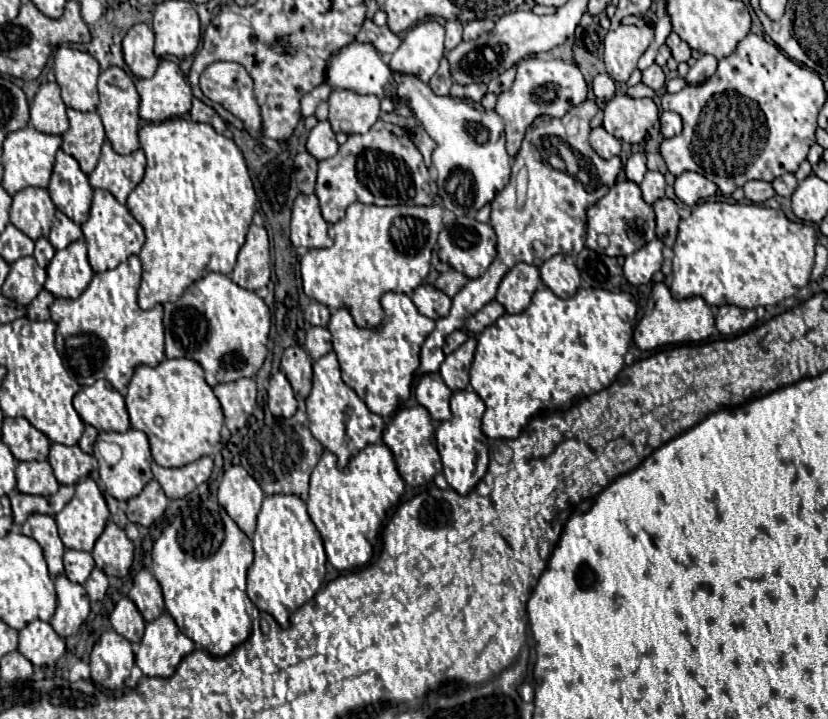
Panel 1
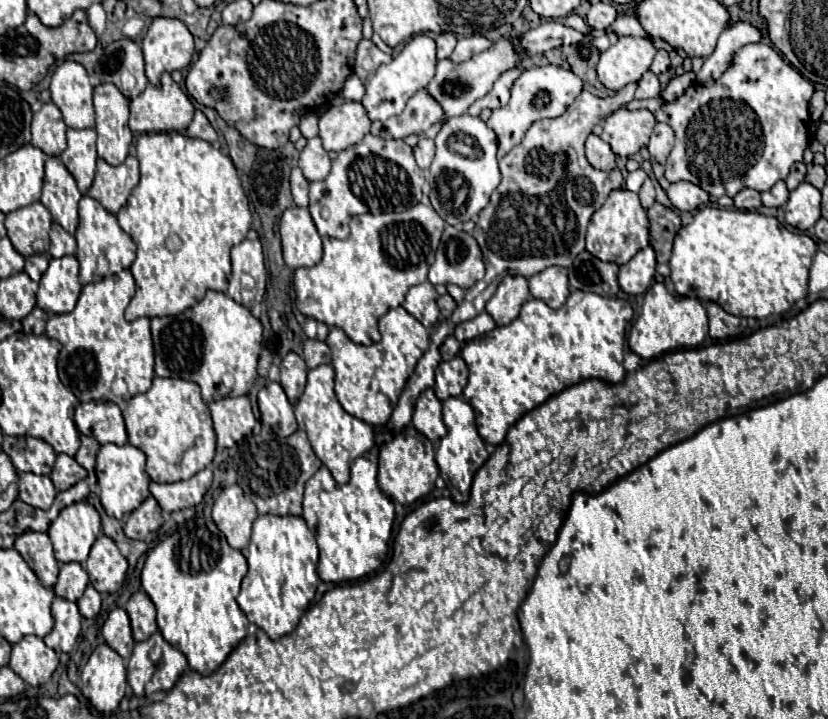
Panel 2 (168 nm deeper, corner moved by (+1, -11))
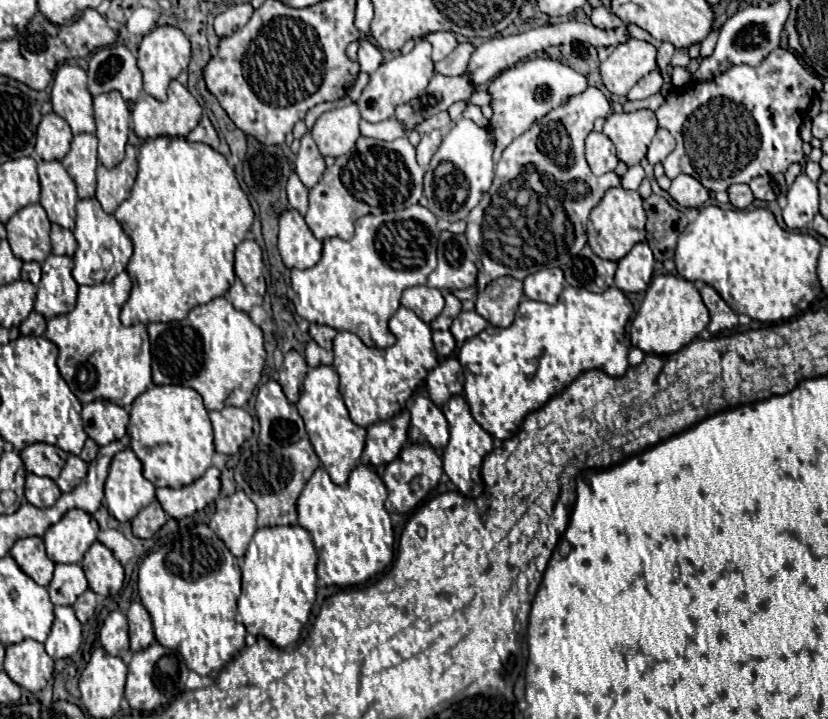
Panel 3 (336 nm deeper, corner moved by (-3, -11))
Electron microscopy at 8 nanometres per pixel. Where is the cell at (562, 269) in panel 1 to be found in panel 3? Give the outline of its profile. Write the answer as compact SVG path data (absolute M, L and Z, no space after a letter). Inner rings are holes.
M542 269L524 279L524 295L534 301L556 303L564 289L564 275L560 269Z

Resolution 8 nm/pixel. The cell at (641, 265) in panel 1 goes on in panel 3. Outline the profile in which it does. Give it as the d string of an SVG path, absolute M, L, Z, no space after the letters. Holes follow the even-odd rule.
M636 243L624 259L618 261L618 269L614 275L614 285L626 293L646 291L652 281L654 257L648 243Z

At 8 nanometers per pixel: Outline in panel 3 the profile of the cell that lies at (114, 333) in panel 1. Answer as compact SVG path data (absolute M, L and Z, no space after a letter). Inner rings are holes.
M118 273L110 283L82 285L76 307L48 321L44 337L58 345L58 369L70 391L82 401L112 401L120 407L130 405L152 385L150 341L146 325L124 327L118 319L122 305L128 301L132 281L128 273Z

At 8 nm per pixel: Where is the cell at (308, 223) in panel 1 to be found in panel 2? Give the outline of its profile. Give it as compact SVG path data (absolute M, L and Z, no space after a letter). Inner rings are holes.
M290 207L284 211L280 221L280 239L284 261L292 269L312 267L324 255L322 239L312 223L310 211L304 207Z

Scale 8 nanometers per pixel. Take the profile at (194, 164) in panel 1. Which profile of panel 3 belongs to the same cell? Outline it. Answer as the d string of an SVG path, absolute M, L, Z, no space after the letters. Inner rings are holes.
M156 137L142 143L132 195L120 203L114 217L134 245L134 253L126 267L132 291L120 311L120 321L124 325L134 325L180 321L192 307L224 297L234 283L234 249L250 231L254 211L224 155L206 143L190 143L184 137Z

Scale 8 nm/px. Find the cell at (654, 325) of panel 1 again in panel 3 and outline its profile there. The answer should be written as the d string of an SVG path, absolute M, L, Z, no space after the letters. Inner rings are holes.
M656 275L646 289L646 297L632 319L630 343L644 353L674 353L694 341L710 323L708 309L696 285L676 275Z

